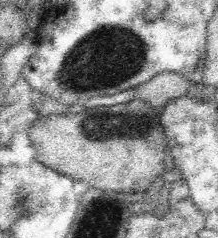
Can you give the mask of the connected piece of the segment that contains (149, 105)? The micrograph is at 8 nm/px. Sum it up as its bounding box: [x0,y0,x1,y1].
[26,72,196,196]

